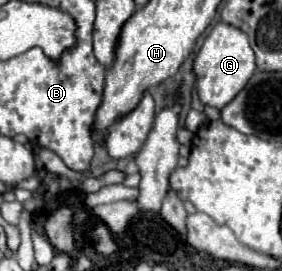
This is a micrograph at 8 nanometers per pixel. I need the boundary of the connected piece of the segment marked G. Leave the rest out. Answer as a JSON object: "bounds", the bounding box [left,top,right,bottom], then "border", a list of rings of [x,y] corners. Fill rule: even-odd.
{"bounds":[193,22,255,108],"border":[[[219,22],[209,32],[201,50],[197,52],[193,68],[197,74],[197,92],[199,92],[201,102],[209,104],[213,108],[223,108],[237,96],[237,92],[241,92],[241,88],[245,88],[249,78],[253,76],[255,54],[253,54],[253,48],[251,48],[245,32],[241,32],[239,28],[235,28],[231,24]]]}

